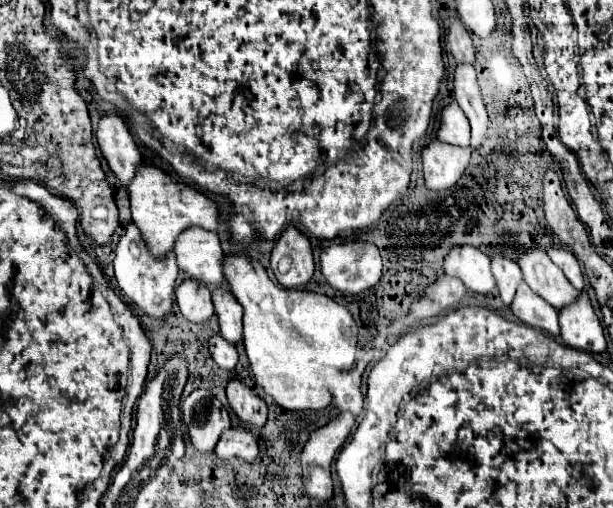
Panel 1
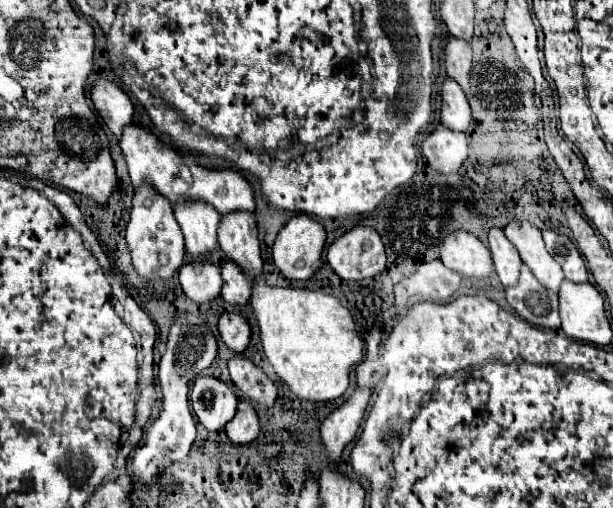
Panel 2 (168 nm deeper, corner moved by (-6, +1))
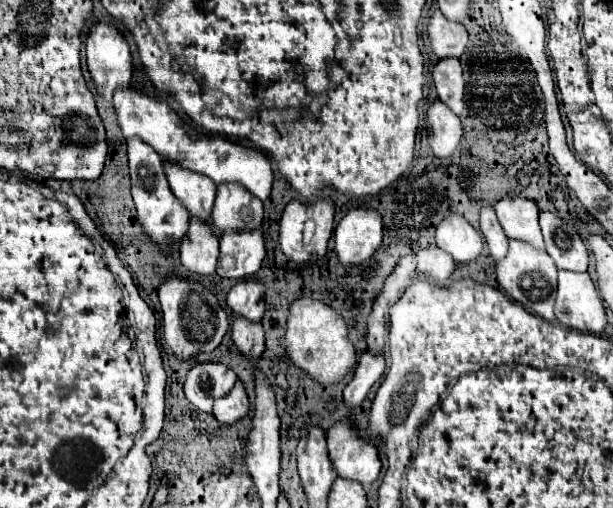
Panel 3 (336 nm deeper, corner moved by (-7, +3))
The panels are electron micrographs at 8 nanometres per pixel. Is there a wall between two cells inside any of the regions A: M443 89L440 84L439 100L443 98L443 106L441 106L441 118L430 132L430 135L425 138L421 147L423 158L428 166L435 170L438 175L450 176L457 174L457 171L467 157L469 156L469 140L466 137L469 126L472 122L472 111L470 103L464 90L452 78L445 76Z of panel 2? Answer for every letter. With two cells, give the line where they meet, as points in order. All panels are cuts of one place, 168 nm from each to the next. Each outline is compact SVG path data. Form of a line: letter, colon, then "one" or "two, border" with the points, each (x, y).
A: two, border (438, 122), (452, 129), (465, 135)

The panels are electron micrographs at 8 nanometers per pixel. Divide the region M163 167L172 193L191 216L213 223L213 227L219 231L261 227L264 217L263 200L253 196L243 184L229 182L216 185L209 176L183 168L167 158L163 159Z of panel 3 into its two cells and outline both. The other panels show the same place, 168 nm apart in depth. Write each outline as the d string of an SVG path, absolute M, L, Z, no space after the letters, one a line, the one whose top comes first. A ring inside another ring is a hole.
M163 159L164 173L171 191L191 216L210 222L217 185L209 176L179 166L171 159Z
M217 184L210 223L219 231L261 227L263 200L253 196L243 184Z

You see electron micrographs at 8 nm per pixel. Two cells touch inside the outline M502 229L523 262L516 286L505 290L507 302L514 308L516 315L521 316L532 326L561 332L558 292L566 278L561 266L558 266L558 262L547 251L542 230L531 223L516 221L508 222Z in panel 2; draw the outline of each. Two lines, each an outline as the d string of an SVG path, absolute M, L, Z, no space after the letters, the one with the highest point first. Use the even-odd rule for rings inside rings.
M511 221L502 228L505 236L517 249L523 263L545 289L558 293L566 280L561 266L549 254L542 238L542 230L528 222Z
M525 263L516 286L508 287L505 295L516 315L532 326L561 332L558 293L545 289Z

